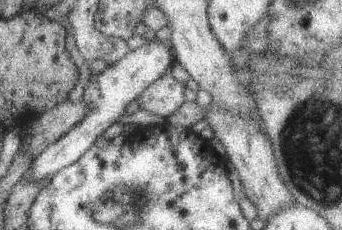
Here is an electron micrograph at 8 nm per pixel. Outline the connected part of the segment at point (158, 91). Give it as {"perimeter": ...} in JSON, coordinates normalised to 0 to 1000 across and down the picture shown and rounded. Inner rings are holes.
{"perimeter":[[[480,330],[409,404],[404,448],[412,474],[488,517],[541,443],[538,391],[541,370],[520,357],[509,330]]]}

